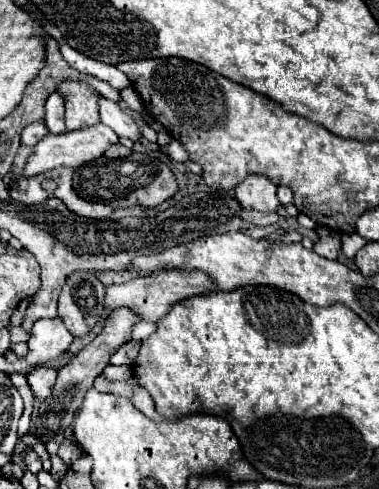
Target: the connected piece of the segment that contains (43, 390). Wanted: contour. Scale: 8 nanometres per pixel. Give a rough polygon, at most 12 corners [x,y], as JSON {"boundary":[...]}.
{"boundary":[[38,365],[28,375],[36,401],[50,395],[56,373]]}

